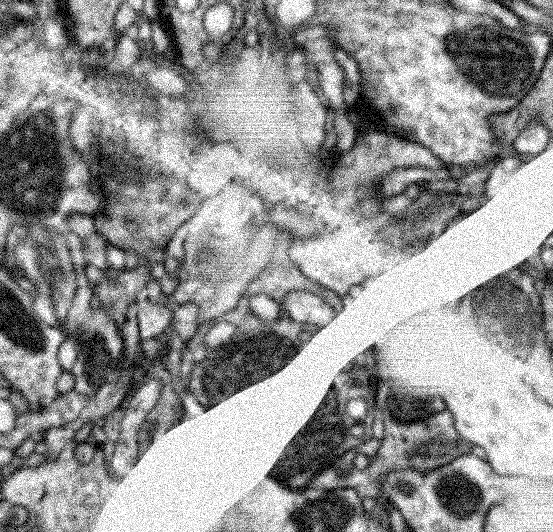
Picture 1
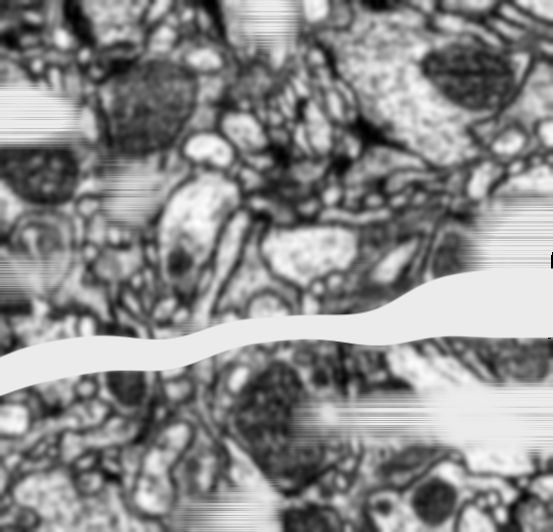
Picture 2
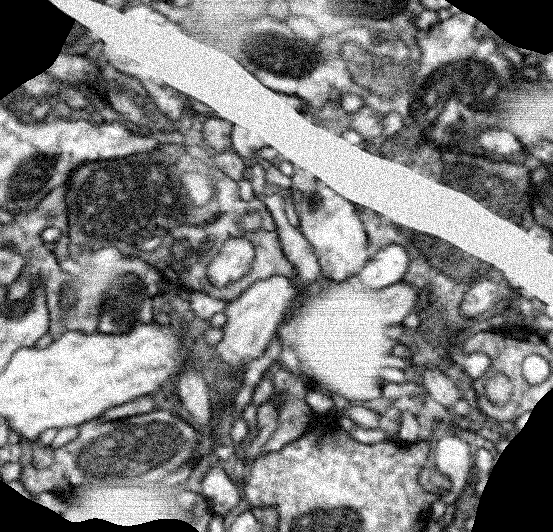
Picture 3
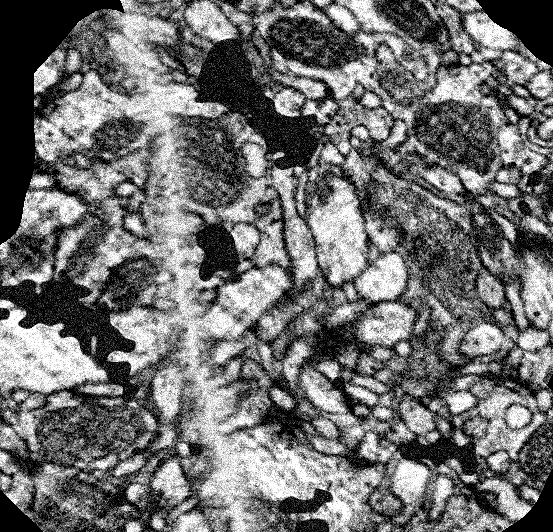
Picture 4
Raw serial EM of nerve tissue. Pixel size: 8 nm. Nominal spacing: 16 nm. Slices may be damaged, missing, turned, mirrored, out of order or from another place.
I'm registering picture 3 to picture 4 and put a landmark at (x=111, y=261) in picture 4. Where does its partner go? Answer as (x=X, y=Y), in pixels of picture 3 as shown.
(x=99, y=286)

